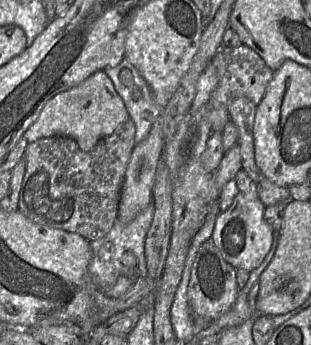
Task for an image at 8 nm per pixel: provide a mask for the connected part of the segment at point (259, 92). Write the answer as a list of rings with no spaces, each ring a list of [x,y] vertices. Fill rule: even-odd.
[[[242,43],[237,47],[222,45],[211,62],[217,70],[219,80],[210,100],[223,103],[227,111],[229,100],[239,96],[247,97],[257,106],[274,75],[274,71],[268,67],[265,61],[254,50]]]

